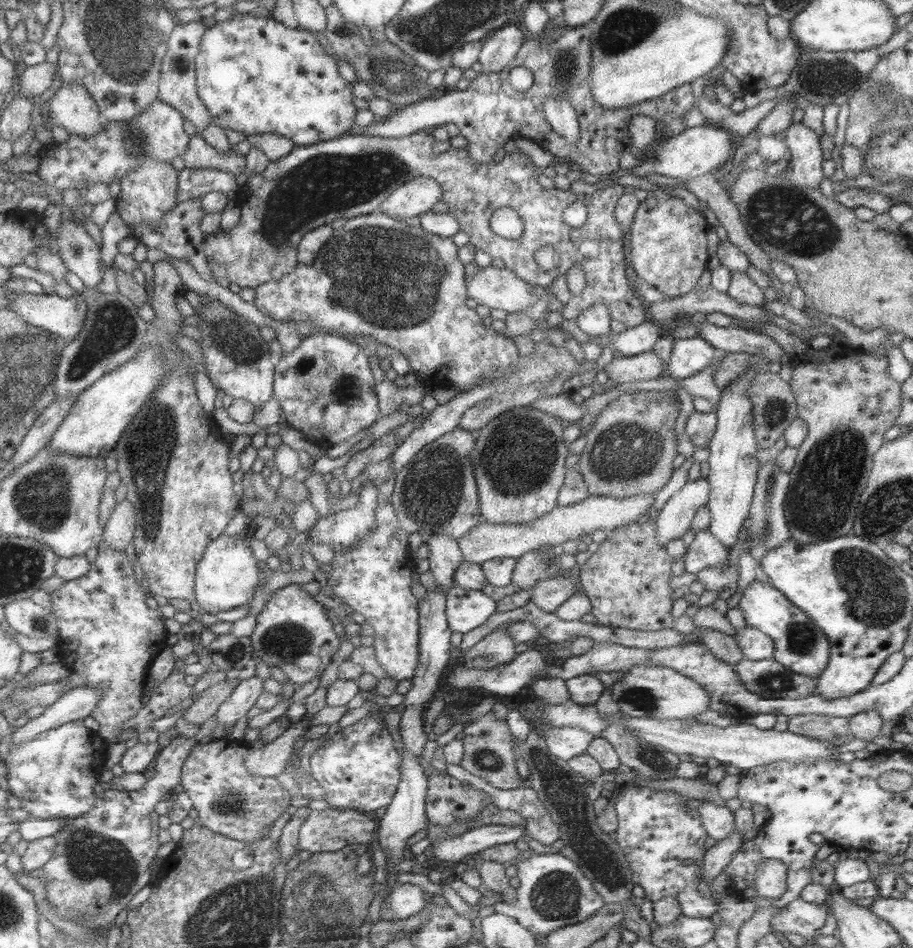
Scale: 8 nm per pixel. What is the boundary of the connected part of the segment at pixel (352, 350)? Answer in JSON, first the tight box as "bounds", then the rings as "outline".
{"bounds":[272,333,380,446],"outline":[[[331,333],[304,336],[295,350],[282,353],[274,362],[272,397],[279,403],[285,422],[314,444],[327,446],[338,445],[371,426],[379,418],[380,410],[374,393],[376,381],[371,375],[367,357],[359,345]]]}

